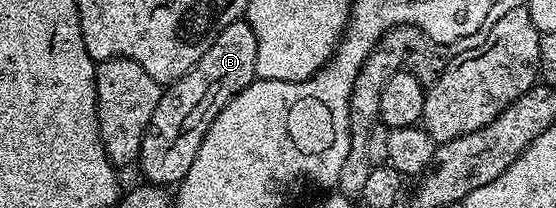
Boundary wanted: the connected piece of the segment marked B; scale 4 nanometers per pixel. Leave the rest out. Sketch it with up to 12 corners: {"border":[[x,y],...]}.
{"border":[[246,20],[161,93],[138,167],[179,184],[218,112],[256,81]]}

